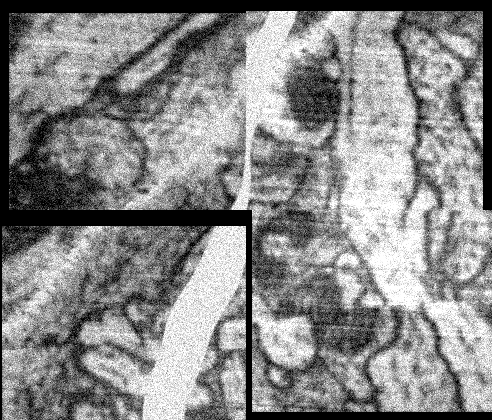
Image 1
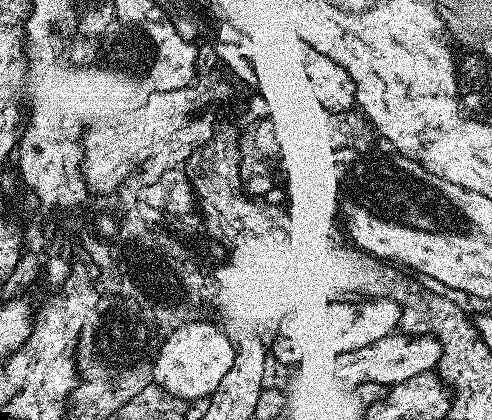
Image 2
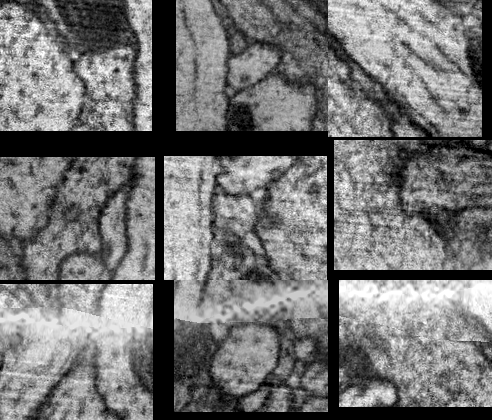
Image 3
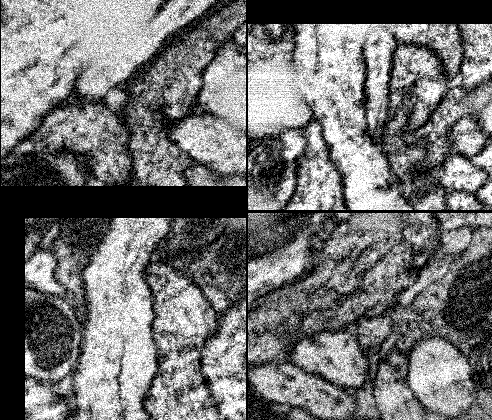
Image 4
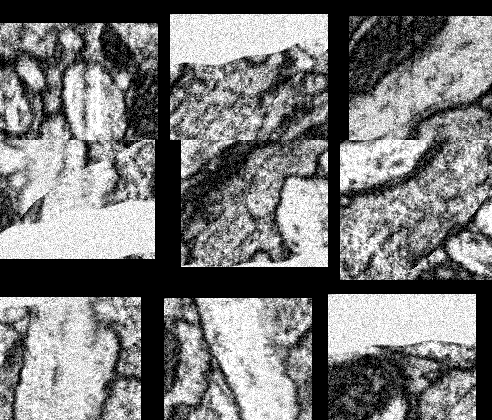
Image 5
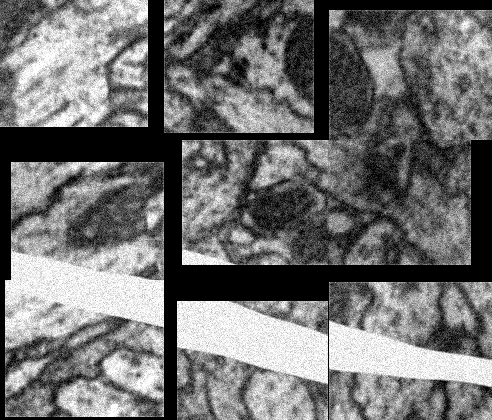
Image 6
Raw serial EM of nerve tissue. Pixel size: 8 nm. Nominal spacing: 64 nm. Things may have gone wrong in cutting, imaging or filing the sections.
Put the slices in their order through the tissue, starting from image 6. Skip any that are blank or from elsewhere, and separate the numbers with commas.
6, 2, 4, 1, 5, 3

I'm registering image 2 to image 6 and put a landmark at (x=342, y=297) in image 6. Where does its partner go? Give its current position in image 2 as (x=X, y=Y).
(x=108, y=320)

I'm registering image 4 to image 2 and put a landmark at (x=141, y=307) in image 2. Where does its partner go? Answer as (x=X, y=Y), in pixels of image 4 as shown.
(x=491, y=330)

